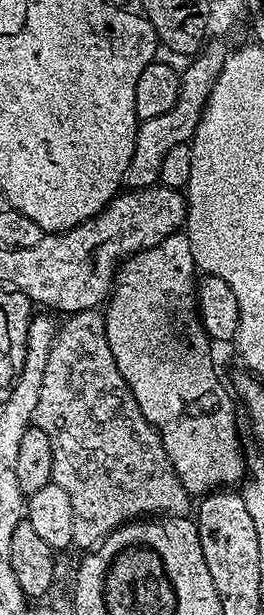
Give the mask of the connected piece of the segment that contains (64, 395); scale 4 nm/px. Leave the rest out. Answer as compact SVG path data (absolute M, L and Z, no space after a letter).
M87 309L65 316L59 326L56 339L50 349L50 361L46 363L46 375L42 375L42 391L38 395L38 407L34 414L35 428L46 431L50 435L50 447L54 451L54 467L52 468L52 479L55 485L62 487L70 495L70 507L74 507L74 535L72 545L80 548L80 551L91 551L100 544L104 538L110 536L120 526L128 524L129 521L147 518L149 515L184 515L189 512L188 501L190 494L178 479L178 471L174 471L174 463L170 463L170 455L166 455L166 447L158 435L158 431L142 415L126 379L122 379L122 371L118 371L118 363L110 351L110 343L106 339L106 323L100 309Z

